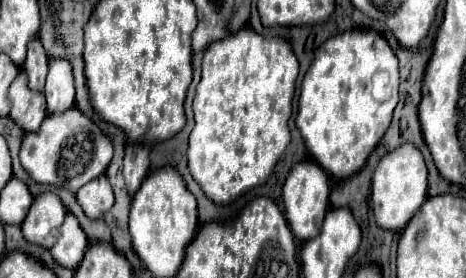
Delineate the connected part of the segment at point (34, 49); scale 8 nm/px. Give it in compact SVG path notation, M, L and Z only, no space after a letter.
M33 39L27 47L27 59L23 63L23 71L27 75L27 83L35 91L43 91L45 77L47 77L47 55L39 39Z

